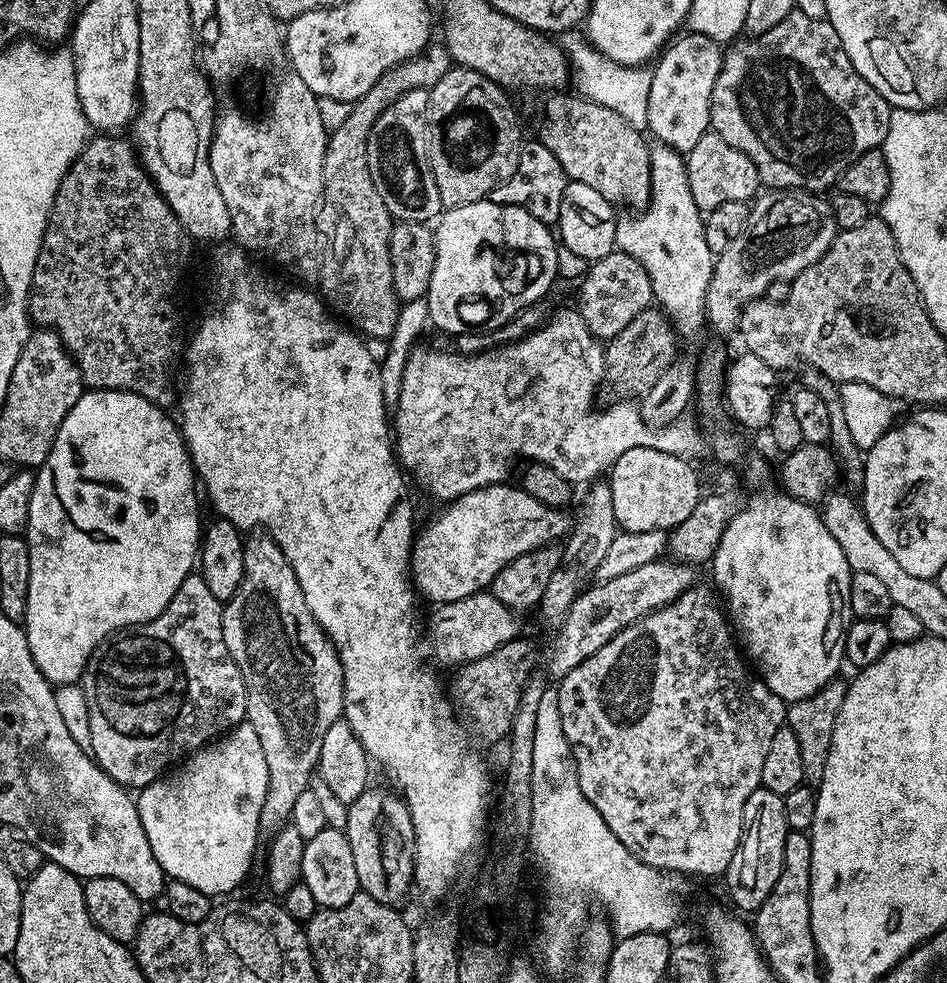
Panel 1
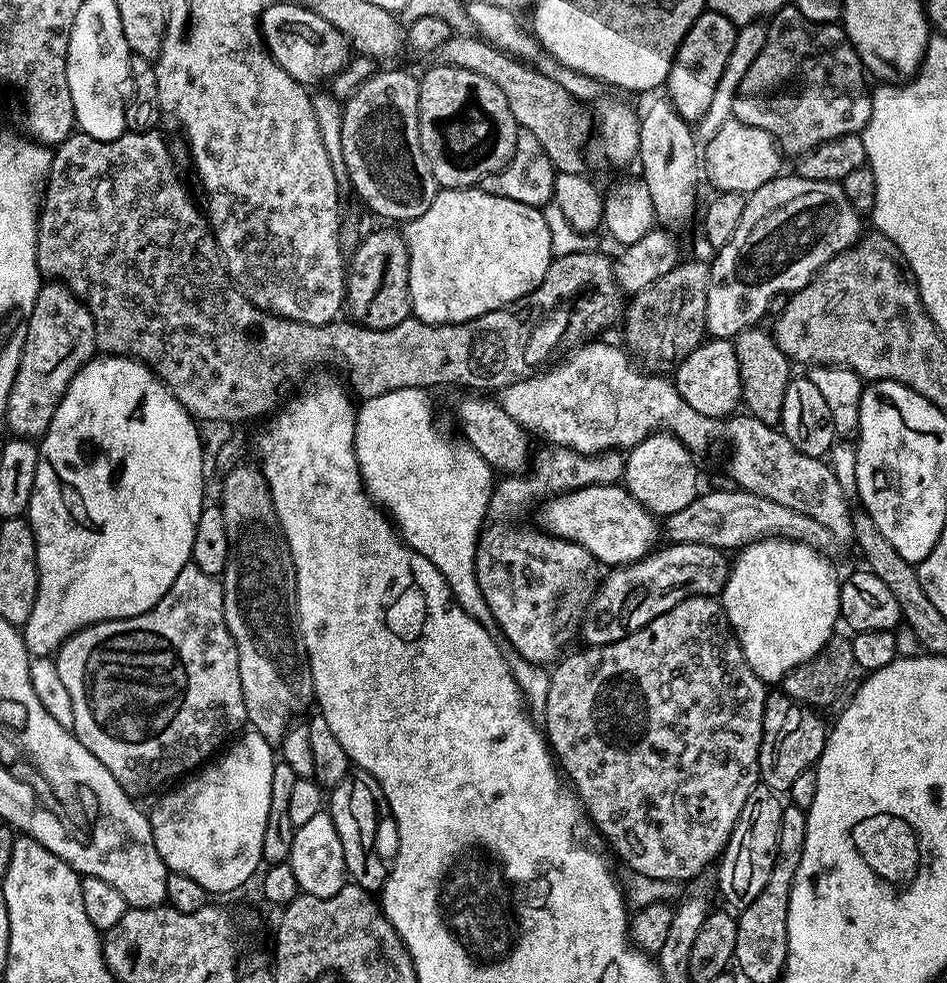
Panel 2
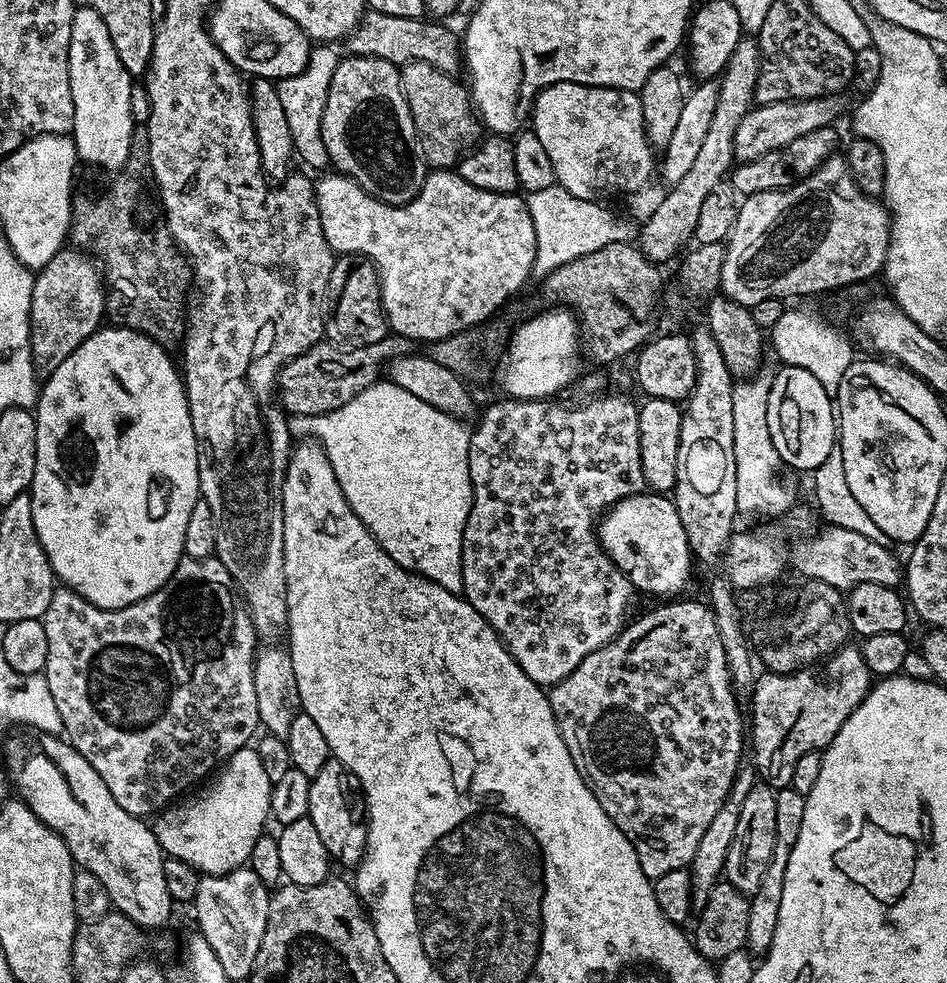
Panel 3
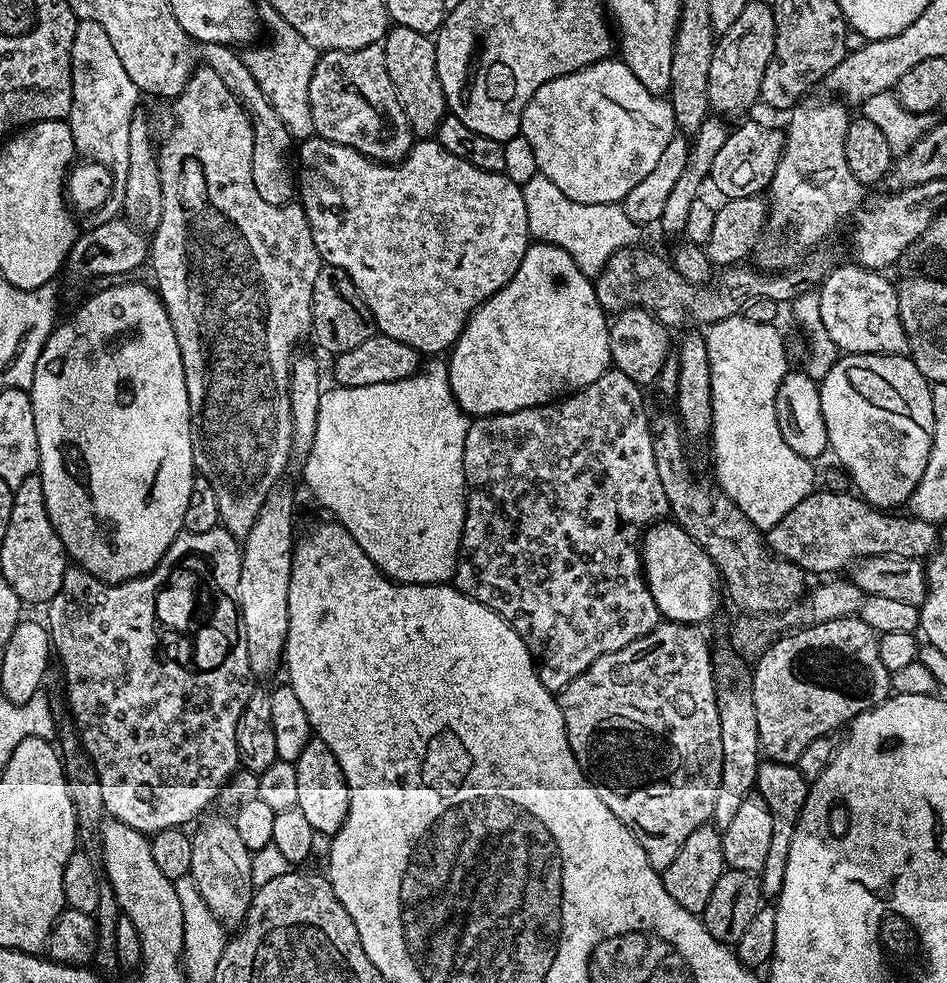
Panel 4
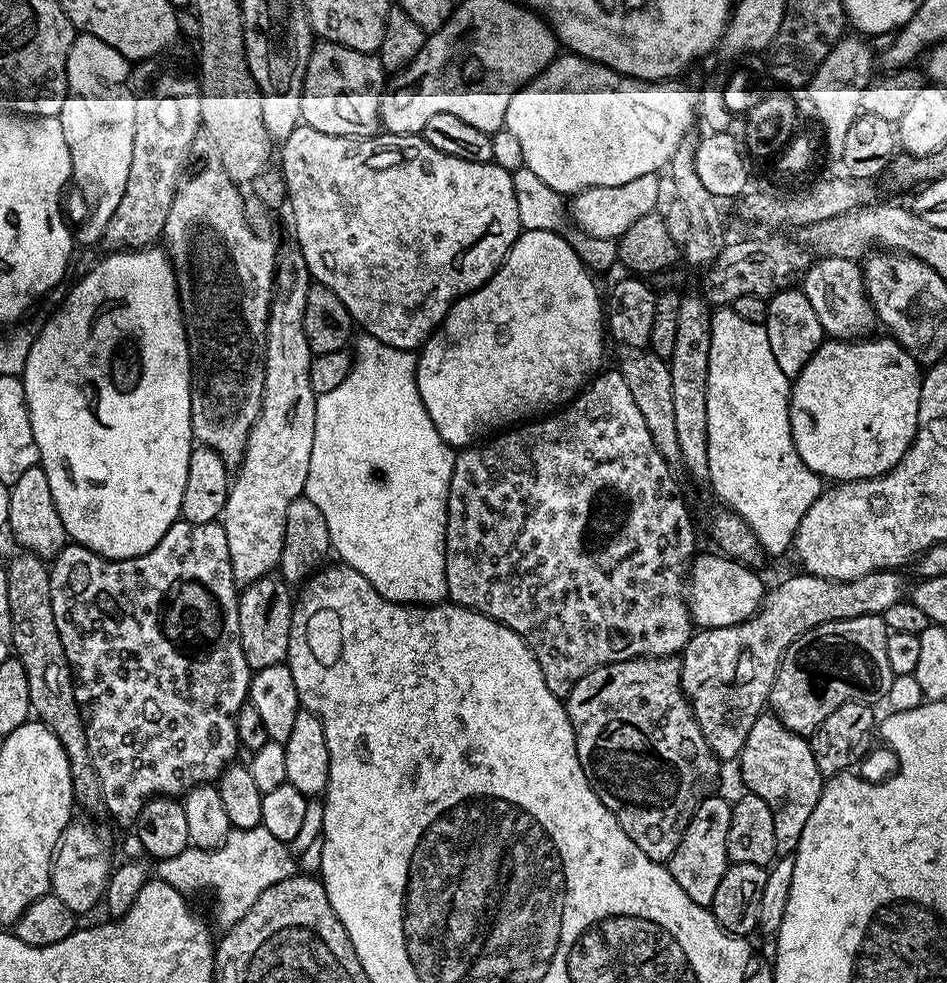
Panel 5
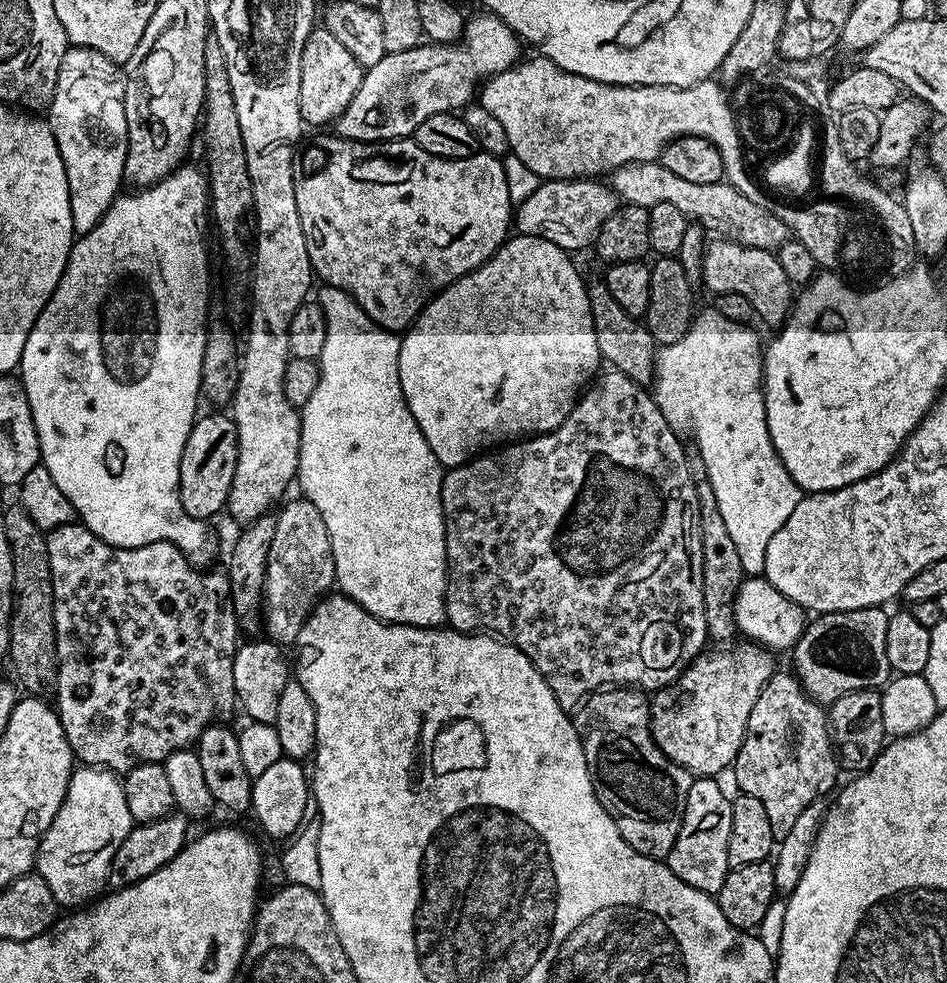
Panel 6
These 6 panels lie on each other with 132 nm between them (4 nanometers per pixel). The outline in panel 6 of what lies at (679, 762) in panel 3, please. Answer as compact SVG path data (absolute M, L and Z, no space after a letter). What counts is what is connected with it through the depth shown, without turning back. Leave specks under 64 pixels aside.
M609 686L592 693L575 709L574 723L584 747L590 778L594 782L594 794L598 794L598 802L602 802L602 806L614 818L624 841L644 856L667 857L678 838L686 810L686 798L694 777L691 772L666 758L662 750L658 750L652 737L649 697L631 686Z

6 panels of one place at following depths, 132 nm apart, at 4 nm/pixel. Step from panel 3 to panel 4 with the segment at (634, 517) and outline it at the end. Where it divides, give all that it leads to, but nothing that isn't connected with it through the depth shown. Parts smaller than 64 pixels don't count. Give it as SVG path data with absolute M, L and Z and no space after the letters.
M675 522L653 524L644 533L642 559L644 561L644 581L648 583L650 594L665 621L673 624L700 626L705 623L703 620L708 620L715 614L716 607L720 604L720 592L722 596L722 577L716 564L706 554L706 550L702 550L702 546L698 546L698 542L694 542L694 538L690 538L690 534L686 534L686 530L682 530L679 524Z

